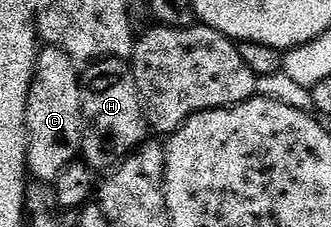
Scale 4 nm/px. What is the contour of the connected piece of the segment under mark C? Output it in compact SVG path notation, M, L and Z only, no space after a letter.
M43 47L34 67L34 77L26 103L26 167L35 181L53 182L68 165L79 159L84 135L82 90L79 69L70 56L59 48Z

